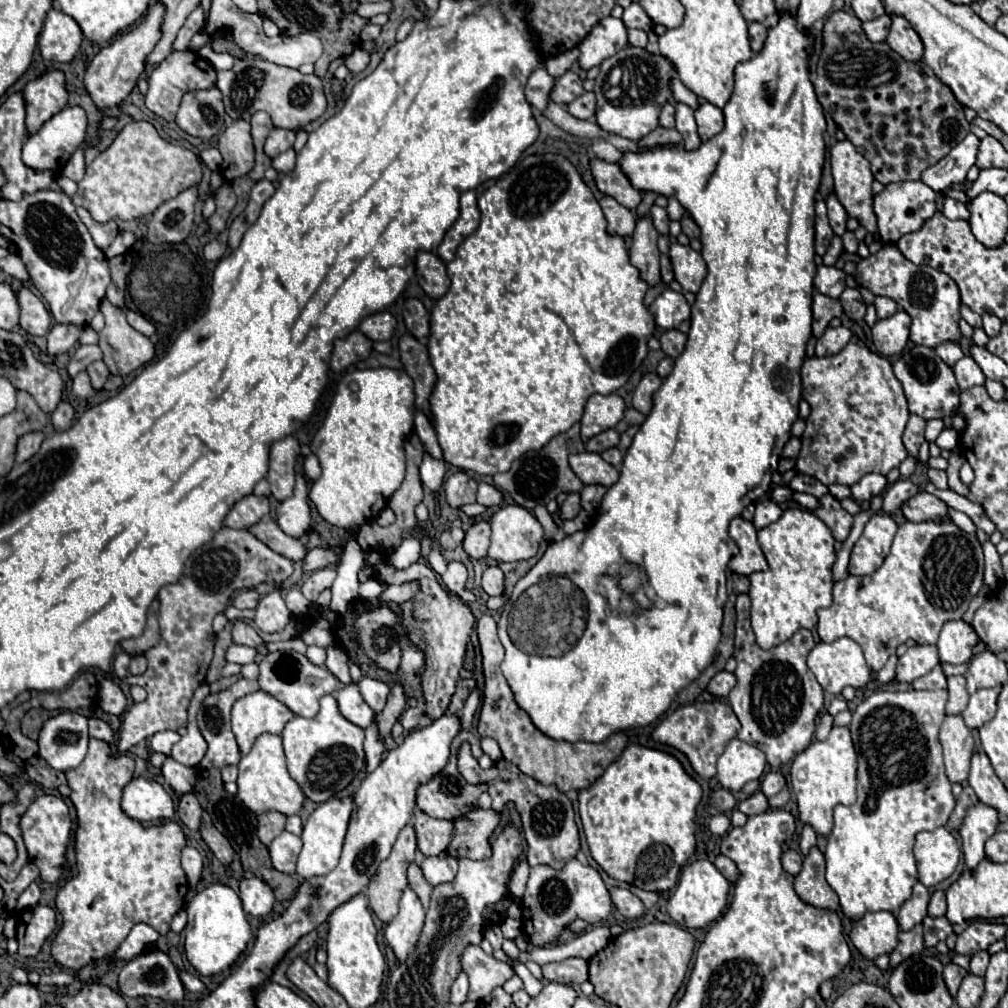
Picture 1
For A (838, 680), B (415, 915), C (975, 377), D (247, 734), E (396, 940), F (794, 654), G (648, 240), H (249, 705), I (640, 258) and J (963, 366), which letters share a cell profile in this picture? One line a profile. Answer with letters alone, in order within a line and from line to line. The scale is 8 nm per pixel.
A
B E
C J
D H
F
G I

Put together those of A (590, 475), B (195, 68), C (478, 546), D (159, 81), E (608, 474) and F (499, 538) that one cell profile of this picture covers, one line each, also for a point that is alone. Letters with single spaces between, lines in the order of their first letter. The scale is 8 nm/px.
A E
B D
C
F

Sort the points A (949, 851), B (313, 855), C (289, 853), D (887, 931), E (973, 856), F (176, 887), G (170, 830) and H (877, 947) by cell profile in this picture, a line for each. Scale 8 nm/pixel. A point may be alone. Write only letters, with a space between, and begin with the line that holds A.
A
B
C
D H
E
F G

